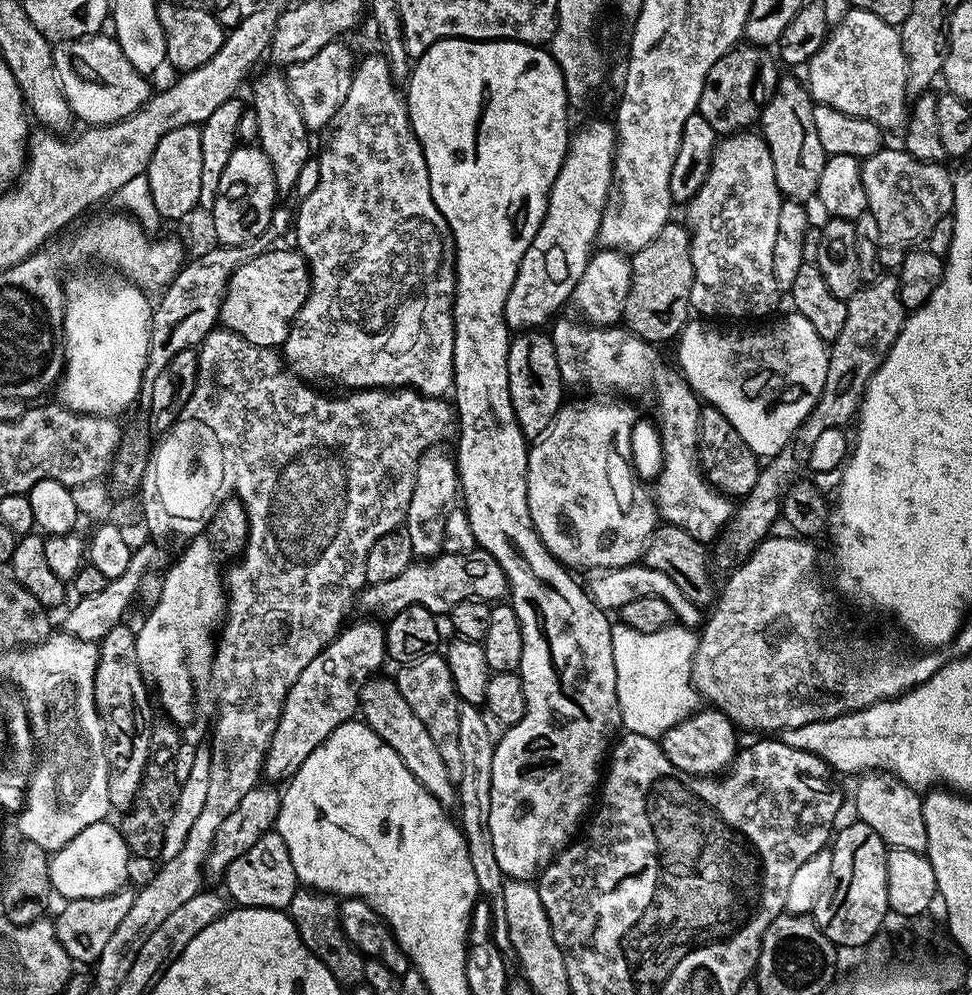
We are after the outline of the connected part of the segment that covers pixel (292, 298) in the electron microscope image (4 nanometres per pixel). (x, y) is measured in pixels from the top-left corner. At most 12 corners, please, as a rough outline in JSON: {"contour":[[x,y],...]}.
{"contour":[[291,247],[234,270],[219,319],[246,342],[286,342],[312,285]]}

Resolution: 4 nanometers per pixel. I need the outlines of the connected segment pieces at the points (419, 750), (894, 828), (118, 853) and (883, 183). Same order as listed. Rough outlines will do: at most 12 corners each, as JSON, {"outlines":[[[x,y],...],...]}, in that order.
{"outlines":[[[395,679],[369,680],[359,715],[455,809],[457,785]],[[890,772],[856,784],[859,823],[926,853],[921,793]],[[107,819],[86,826],[48,862],[65,901],[129,883],[128,843]],[[885,146],[862,160],[885,269],[951,213],[954,176]]]}

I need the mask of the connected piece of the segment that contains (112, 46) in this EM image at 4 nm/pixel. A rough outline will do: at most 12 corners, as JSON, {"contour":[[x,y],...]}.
{"contour":[[108,34],[57,43],[52,65],[84,126],[133,116],[149,77]]}

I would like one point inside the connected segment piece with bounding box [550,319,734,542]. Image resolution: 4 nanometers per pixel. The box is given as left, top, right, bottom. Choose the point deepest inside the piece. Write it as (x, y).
(609, 358)

